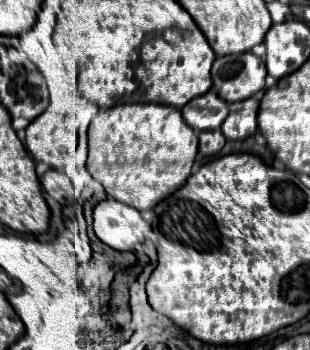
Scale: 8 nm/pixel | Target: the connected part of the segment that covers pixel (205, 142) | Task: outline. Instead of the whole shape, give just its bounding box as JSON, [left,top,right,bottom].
[199,129,225,157]

